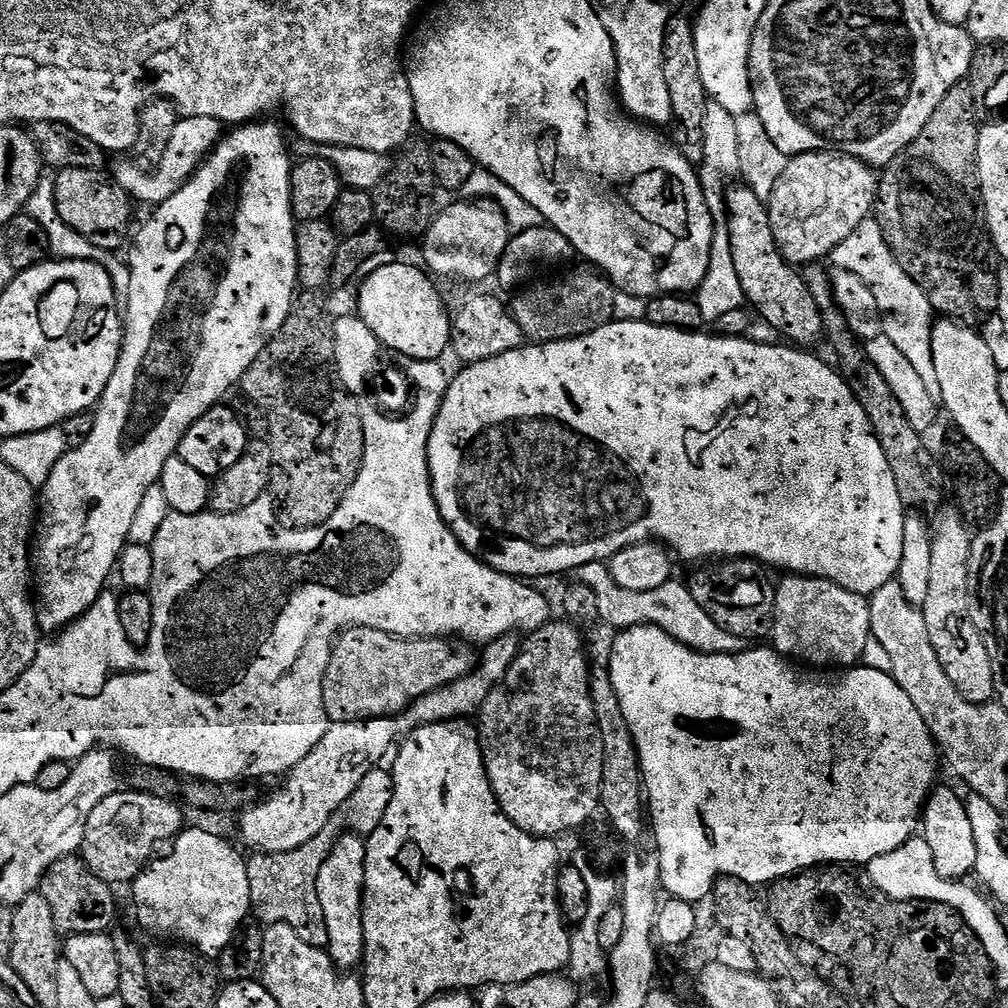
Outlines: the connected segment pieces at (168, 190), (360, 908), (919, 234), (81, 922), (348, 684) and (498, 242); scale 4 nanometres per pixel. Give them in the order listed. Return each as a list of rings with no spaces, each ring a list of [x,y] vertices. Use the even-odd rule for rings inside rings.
[[[184,116],[178,122],[178,126],[174,126],[174,138],[170,138],[170,146],[166,146],[166,154],[151,170],[145,170],[139,163],[131,164],[128,158],[120,158],[117,159],[120,161],[110,168],[110,175],[118,186],[122,186],[122,190],[128,192],[129,197],[137,205],[158,206],[162,202],[174,198],[174,194],[178,194],[178,190],[182,190],[182,186],[188,184],[200,165],[204,163],[205,158],[220,143],[225,132],[225,125],[214,118]]]
[[[341,834],[334,842],[326,862],[322,862],[322,870],[318,870],[318,902],[322,906],[322,918],[326,918],[326,934],[328,935],[327,954],[336,963],[337,969],[352,970],[364,959],[364,883],[366,882],[366,850],[365,837],[355,834]]]
[[[964,82],[955,84],[938,102],[938,110],[930,114],[922,134],[883,169],[874,209],[874,219],[882,226],[894,258],[930,298],[933,313],[961,322],[972,322],[978,316],[968,285],[974,245],[982,236],[976,171],[982,124],[976,121],[976,112],[971,88]]]
[[[79,855],[63,856],[40,879],[38,894],[46,898],[50,914],[54,914],[54,926],[57,932],[73,936],[74,934],[98,934],[108,932],[116,920],[116,896],[113,885],[108,884],[98,874],[86,866]]]
[[[346,628],[336,637],[330,666],[324,675],[324,705],[334,724],[396,716],[415,700],[467,676],[478,663],[478,652],[471,643],[459,638],[401,638],[380,628]]]
[[[492,202],[461,203],[450,205],[445,212],[443,209],[424,233],[422,243],[424,243],[425,262],[423,263],[427,271],[437,277],[453,276],[456,280],[484,280],[487,276],[491,277],[500,265],[500,259],[510,239],[508,222],[500,208]]]

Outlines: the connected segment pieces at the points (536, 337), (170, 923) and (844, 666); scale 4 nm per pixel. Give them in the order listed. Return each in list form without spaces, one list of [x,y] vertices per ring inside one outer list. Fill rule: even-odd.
[[[580,262],[577,268],[572,268],[553,280],[531,284],[521,287],[515,293],[517,296],[510,300],[512,316],[522,326],[529,341],[553,344],[559,340],[573,340],[615,320],[614,302],[618,289],[594,264]]]
[[[189,827],[187,830],[180,833],[175,840],[171,841],[170,849],[172,853],[169,856],[164,856],[153,859],[149,863],[148,867],[136,877],[135,880],[131,881],[130,889],[132,888],[132,900],[136,903],[136,920],[145,928],[148,932],[153,932],[153,937],[163,938],[168,942],[179,942],[181,945],[195,948],[196,951],[201,952],[203,956],[209,958],[216,958],[220,955],[225,947],[227,947],[233,939],[235,939],[241,930],[242,925],[249,919],[252,910],[252,899],[250,898],[250,878],[248,877],[248,865],[245,857],[240,857],[241,849],[235,848],[232,844],[227,844],[220,836],[215,836],[212,832],[207,832],[204,828],[192,828]]]
[[[788,574],[785,577],[784,581],[776,584],[776,617],[770,637],[771,647],[775,648],[781,656],[803,662],[808,666],[815,666],[820,670],[825,670],[824,668],[847,670],[859,665],[863,658],[863,651],[866,650],[866,644],[872,637],[869,597],[854,594],[834,582],[817,576]]]

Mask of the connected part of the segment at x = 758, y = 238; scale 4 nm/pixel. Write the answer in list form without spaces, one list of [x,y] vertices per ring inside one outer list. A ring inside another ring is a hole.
[[[733,183],[726,193],[726,223],[735,271],[751,311],[780,335],[777,337],[793,345],[812,346],[808,344],[816,344],[819,340],[821,343],[826,333],[818,302],[810,295],[803,275],[778,250],[765,200],[758,198],[747,184]]]

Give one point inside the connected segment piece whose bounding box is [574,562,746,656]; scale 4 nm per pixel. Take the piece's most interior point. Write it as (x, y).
(672, 608)

